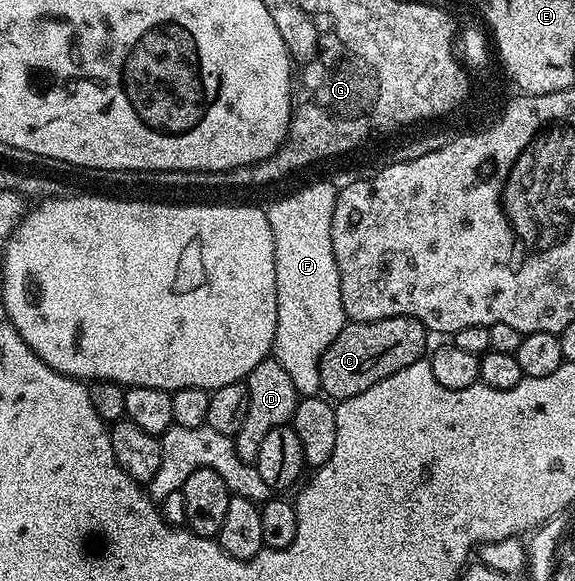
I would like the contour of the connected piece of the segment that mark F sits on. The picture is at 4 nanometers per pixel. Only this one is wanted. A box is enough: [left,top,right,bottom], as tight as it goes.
[267,180,347,398]

